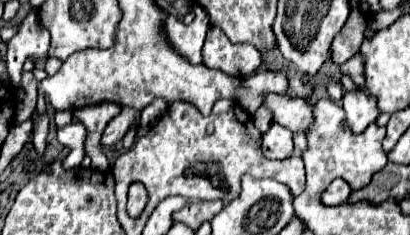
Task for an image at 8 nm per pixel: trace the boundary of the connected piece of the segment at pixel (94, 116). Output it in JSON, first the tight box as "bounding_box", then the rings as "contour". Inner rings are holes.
{"bounding_box":[73,102,121,170],"contour":[[[103,102],[97,106],[85,106],[85,108],[73,112],[75,120],[79,120],[87,130],[85,154],[91,158],[93,170],[107,170],[109,168],[107,156],[101,150],[101,134],[105,130],[107,122],[111,118],[115,118],[119,114],[119,110],[121,110],[121,106],[111,104],[111,102]]]}

